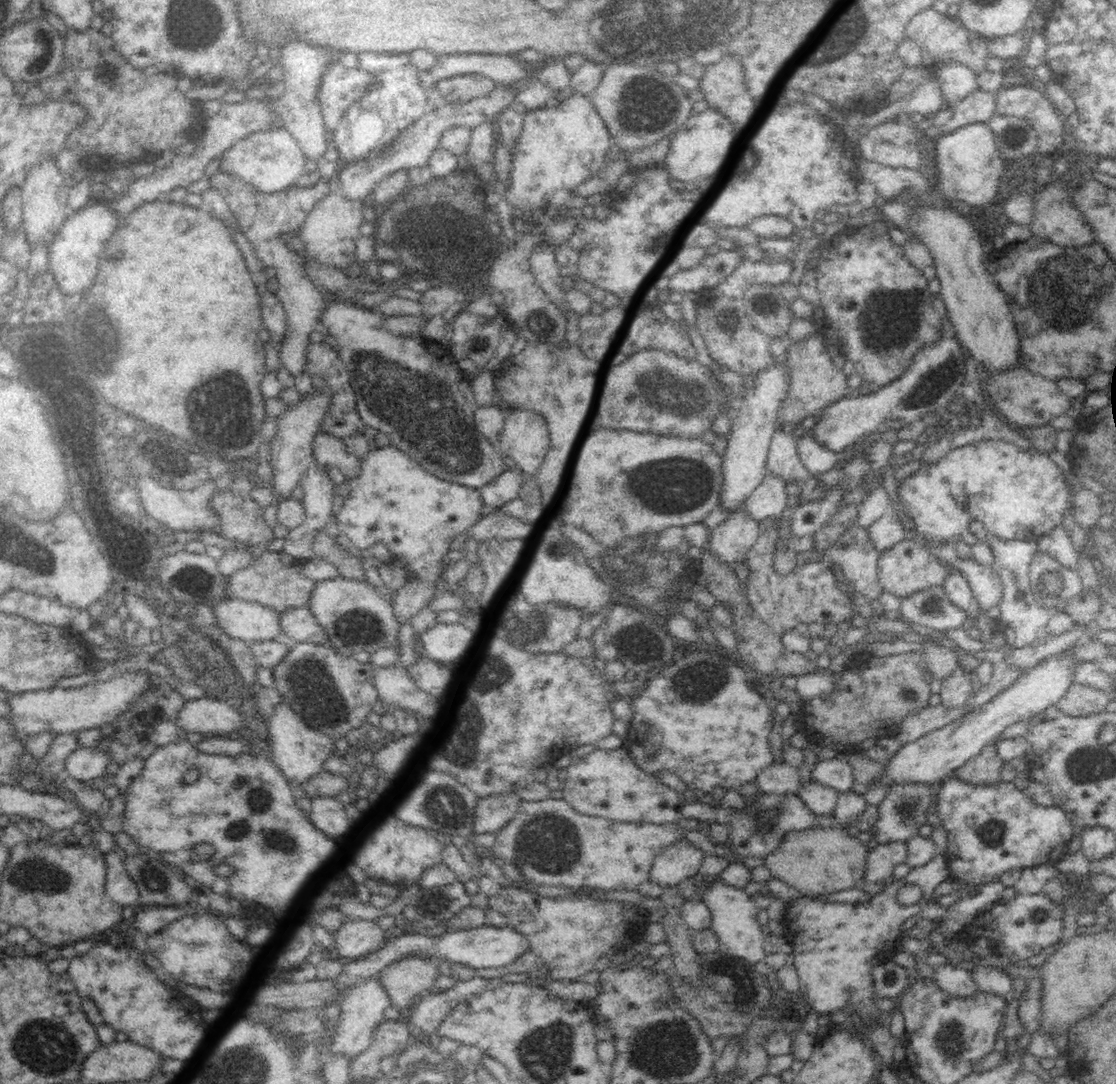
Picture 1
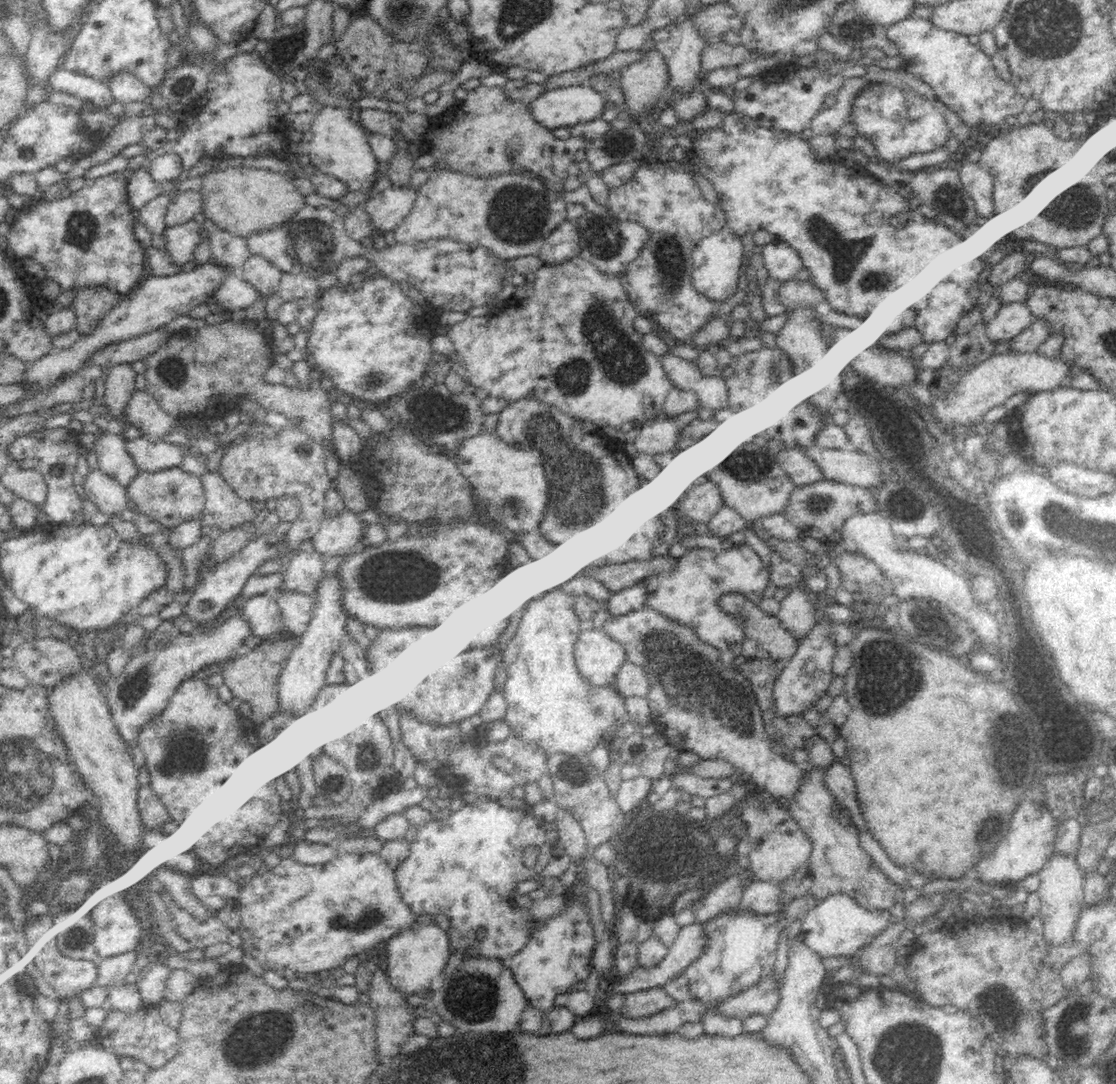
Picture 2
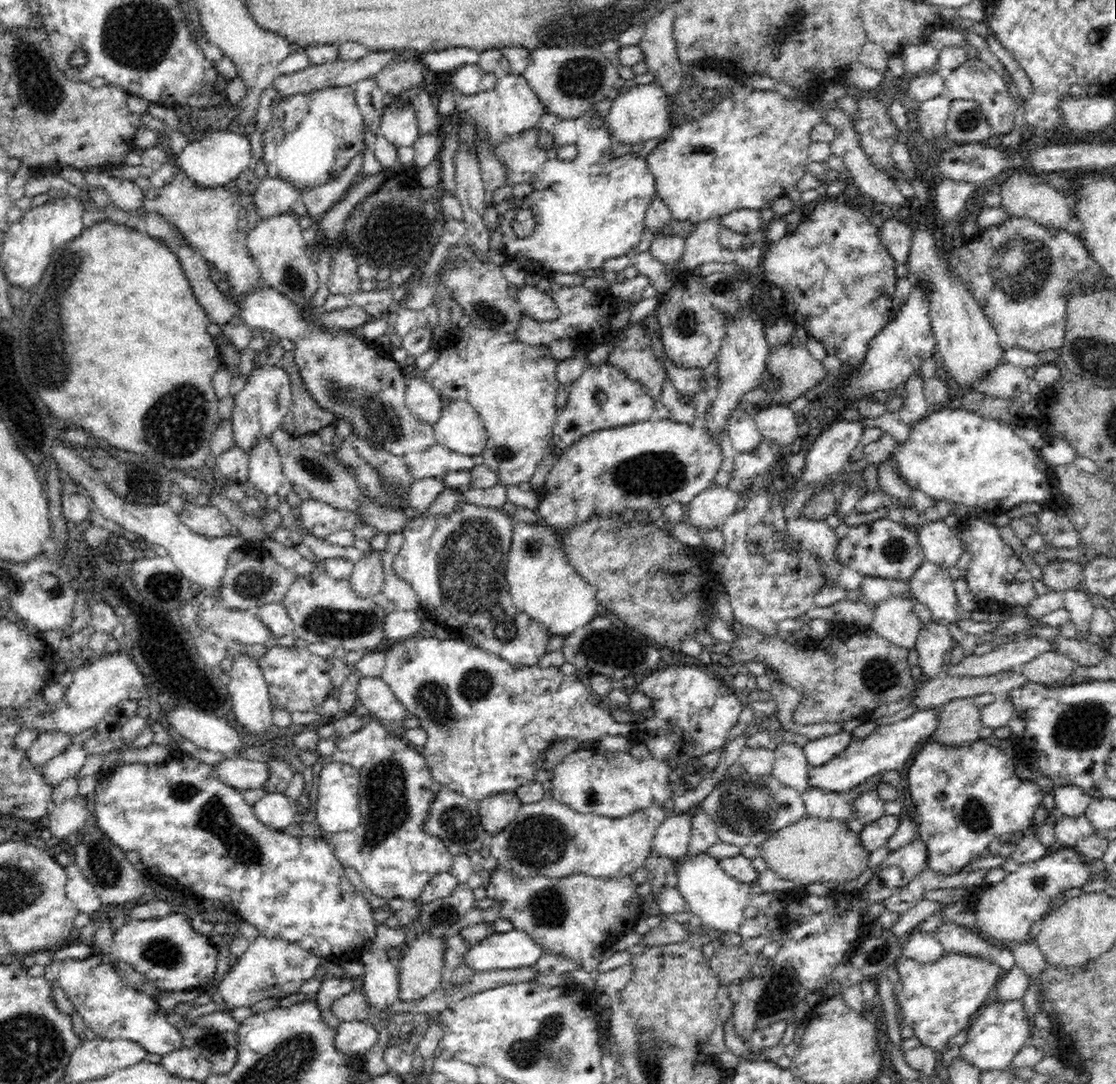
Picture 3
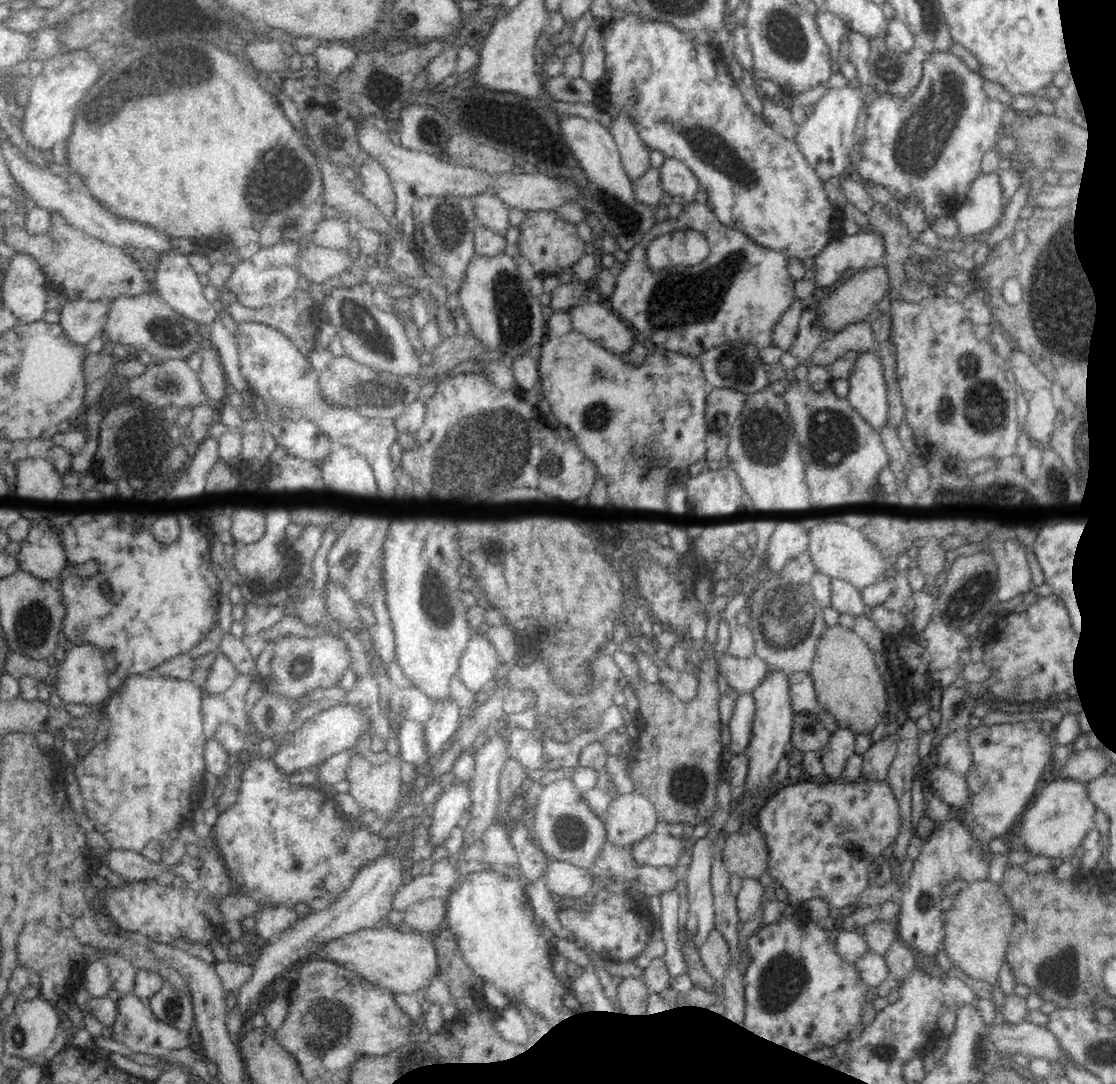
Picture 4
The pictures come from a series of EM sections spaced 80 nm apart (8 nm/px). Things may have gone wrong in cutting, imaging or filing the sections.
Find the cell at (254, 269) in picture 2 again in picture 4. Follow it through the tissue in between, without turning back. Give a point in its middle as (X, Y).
(744, 675)

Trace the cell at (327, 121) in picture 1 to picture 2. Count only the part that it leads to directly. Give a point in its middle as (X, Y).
(761, 999)

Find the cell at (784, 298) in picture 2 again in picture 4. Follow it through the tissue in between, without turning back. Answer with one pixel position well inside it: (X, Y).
(635, 155)

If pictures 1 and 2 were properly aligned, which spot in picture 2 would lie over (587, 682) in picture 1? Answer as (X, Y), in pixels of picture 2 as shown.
(480, 377)

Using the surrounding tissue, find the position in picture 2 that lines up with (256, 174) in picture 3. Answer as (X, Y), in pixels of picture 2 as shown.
(793, 913)

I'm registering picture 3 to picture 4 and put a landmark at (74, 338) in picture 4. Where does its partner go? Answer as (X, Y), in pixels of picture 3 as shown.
(281, 191)

